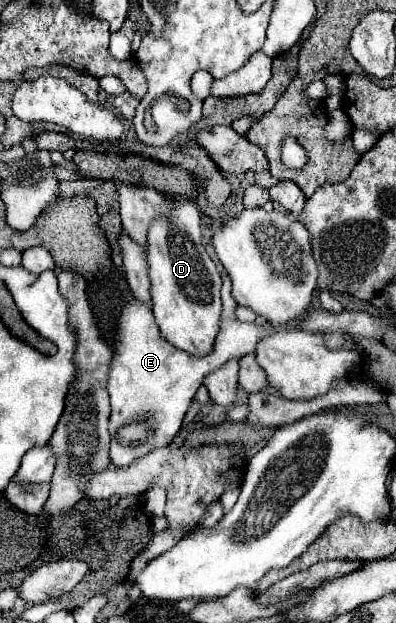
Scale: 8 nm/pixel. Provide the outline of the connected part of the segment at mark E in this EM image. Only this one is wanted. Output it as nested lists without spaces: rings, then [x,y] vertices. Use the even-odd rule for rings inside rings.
[[[224,272],[224,274],[222,274],[222,302],[224,302],[224,314],[222,314],[222,328],[220,328],[220,334],[218,334],[218,340],[216,340],[216,346],[214,346],[214,352],[212,352],[212,354],[210,354],[210,356],[204,356],[204,358],[196,358],[196,356],[190,356],[190,354],[188,354],[188,352],[182,352],[182,350],[178,350],[178,348],[174,348],[174,346],[172,346],[172,344],[168,344],[168,342],[166,342],[166,340],[164,340],[164,338],[162,338],[162,336],[160,336],[160,330],[158,330],[158,326],[156,326],[156,322],[154,322],[154,316],[152,316],[152,310],[150,310],[150,308],[148,308],[148,306],[146,306],[146,304],[142,304],[142,302],[138,302],[138,300],[132,300],[132,302],[128,302],[128,304],[126,304],[126,306],[124,306],[124,310],[122,310],[122,316],[120,316],[120,330],[118,330],[118,336],[116,336],[116,352],[114,352],[114,358],[112,358],[112,364],[110,364],[110,378],[108,378],[108,392],[110,392],[110,402],[112,402],[112,416],[110,416],[110,434],[112,434],[112,446],[110,446],[110,458],[112,458],[112,464],[116,464],[116,466],[120,466],[120,468],[126,468],[126,466],[130,466],[130,464],[132,464],[132,462],[134,462],[134,460],[138,460],[138,458],[142,458],[142,456],[146,456],[146,454],[148,454],[148,452],[152,452],[152,450],[156,450],[156,448],[160,448],[160,446],[168,446],[168,444],[170,444],[170,442],[172,442],[172,440],[174,440],[174,436],[176,436],[176,434],[178,434],[178,430],[180,430],[180,426],[182,426],[182,420],[184,420],[184,414],[186,414],[186,410],[188,410],[188,406],[190,406],[190,402],[192,402],[192,400],[194,400],[194,394],[196,394],[196,390],[198,390],[198,388],[200,388],[200,386],[202,386],[202,380],[204,380],[204,378],[206,378],[206,376],[208,376],[208,374],[210,374],[210,372],[214,372],[214,370],[216,370],[216,368],[220,368],[220,366],[222,366],[222,364],[226,364],[226,362],[228,362],[228,360],[230,360],[230,358],[240,358],[240,356],[244,356],[244,354],[250,354],[250,352],[254,352],[254,348],[256,348],[256,344],[258,344],[258,342],[260,342],[260,340],[262,340],[262,338],[264,338],[264,336],[266,336],[266,334],[270,334],[270,332],[272,332],[272,330],[276,330],[276,328],[274,328],[274,326],[272,326],[272,324],[262,324],[262,326],[258,326],[258,324],[244,324],[244,322],[242,322],[242,324],[240,324],[240,320],[236,320],[236,314],[234,314],[234,310],[236,310],[236,300],[234,300],[234,298],[232,298],[232,294],[230,294],[230,288],[232,288],[232,282],[230,282],[230,276],[228,276],[228,274],[226,274],[226,272]],[[132,428],[144,428],[144,430],[140,430],[140,432],[144,432],[144,434],[138,434],[138,438],[132,438],[132,436],[128,436],[128,432],[130,432],[130,430],[132,430]]]

